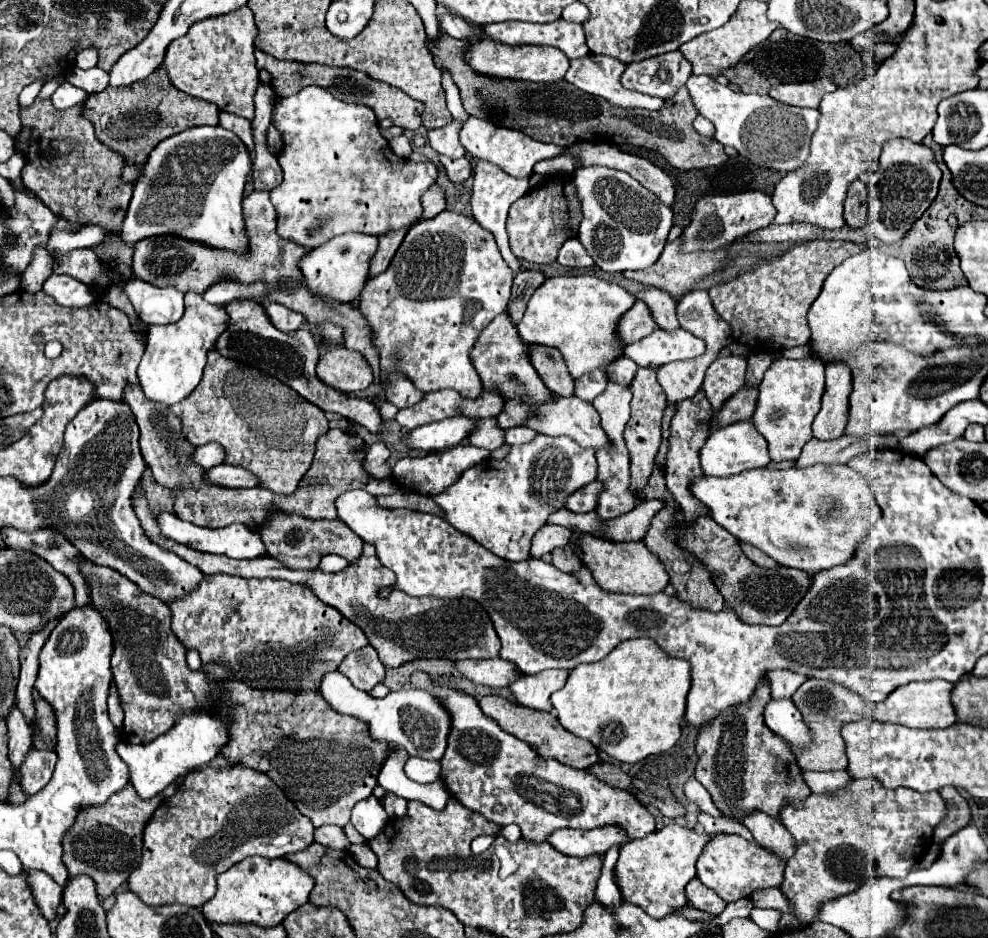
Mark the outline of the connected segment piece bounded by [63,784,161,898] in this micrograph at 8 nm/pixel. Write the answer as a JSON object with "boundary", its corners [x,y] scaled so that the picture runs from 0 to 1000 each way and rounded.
{"boundary":[[[129,836],[124,842],[116,844],[106,857],[82,861],[76,878],[64,891],[64,921],[70,930],[70,938],[80,932],[88,932],[90,936],[94,936],[98,953],[102,957],[116,953],[116,949],[129,940],[133,928],[141,923],[145,883],[159,864],[161,855],[161,849],[155,849],[153,853],[141,851],[137,840]]]}

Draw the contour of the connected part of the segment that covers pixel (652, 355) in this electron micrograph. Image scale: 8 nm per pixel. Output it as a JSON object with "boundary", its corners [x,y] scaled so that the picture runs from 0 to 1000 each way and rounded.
{"boundary":[[[663,350],[661,356],[633,371],[633,380],[649,392],[667,392],[681,384],[705,382],[714,375],[714,365],[691,350],[679,354]]]}

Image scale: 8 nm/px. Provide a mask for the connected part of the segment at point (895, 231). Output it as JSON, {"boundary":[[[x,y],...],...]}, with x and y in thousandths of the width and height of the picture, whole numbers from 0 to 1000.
{"boundary":[[[904,147],[896,151],[892,162],[892,177],[886,183],[880,183],[878,200],[880,200],[880,241],[884,249],[896,258],[908,258],[922,243],[926,235],[934,230],[934,226],[942,220],[948,209],[948,200],[952,194],[952,179],[946,173],[946,162],[918,147]]]}

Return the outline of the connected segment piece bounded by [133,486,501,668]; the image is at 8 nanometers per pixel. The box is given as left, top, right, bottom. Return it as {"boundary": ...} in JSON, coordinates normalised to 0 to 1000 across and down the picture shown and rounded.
{"boundary":[[[139,518],[135,527],[135,544],[143,557],[143,563],[147,571],[159,580],[165,586],[177,588],[187,599],[199,603],[205,612],[236,612],[246,616],[286,616],[297,623],[309,623],[327,640],[329,644],[341,648],[351,661],[361,665],[369,678],[373,680],[373,687],[382,693],[384,704],[390,710],[406,710],[414,704],[422,701],[452,701],[452,704],[471,704],[471,701],[503,701],[505,699],[505,678],[499,670],[497,659],[489,650],[487,644],[483,644],[477,638],[418,638],[410,633],[408,629],[398,627],[392,638],[384,635],[386,627],[400,625],[400,612],[384,601],[384,595],[380,593],[380,584],[376,580],[367,582],[367,591],[359,601],[353,601],[351,608],[341,612],[331,612],[321,608],[295,608],[286,603],[284,599],[268,593],[266,597],[234,597],[232,593],[222,591],[205,591],[195,584],[189,584],[185,580],[179,580],[173,574],[167,574],[163,569],[159,550],[151,544],[145,520]]]}

